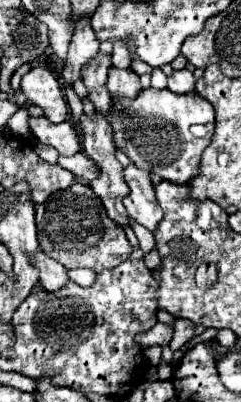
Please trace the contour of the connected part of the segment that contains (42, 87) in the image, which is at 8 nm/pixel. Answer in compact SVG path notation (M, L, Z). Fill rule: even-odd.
M43 66L31 68L23 78L21 78L21 92L27 96L29 102L35 106L41 106L45 112L45 118L51 120L53 124L65 122L69 118L69 106L65 100L65 94L51 74L51 70Z

